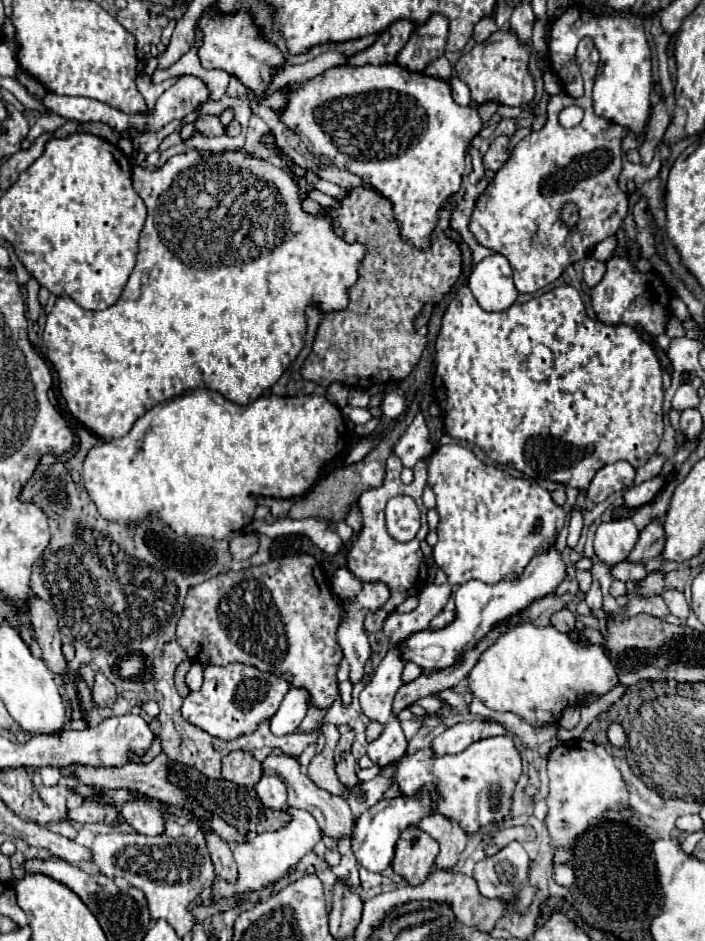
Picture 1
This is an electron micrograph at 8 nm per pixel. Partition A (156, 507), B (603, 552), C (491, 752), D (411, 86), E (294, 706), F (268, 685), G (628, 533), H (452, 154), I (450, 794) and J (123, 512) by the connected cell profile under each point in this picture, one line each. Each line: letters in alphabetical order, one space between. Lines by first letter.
A J
B G
C I
D H
E
F

